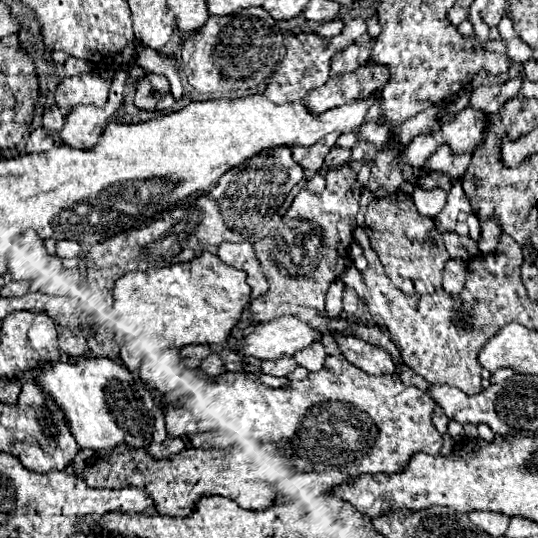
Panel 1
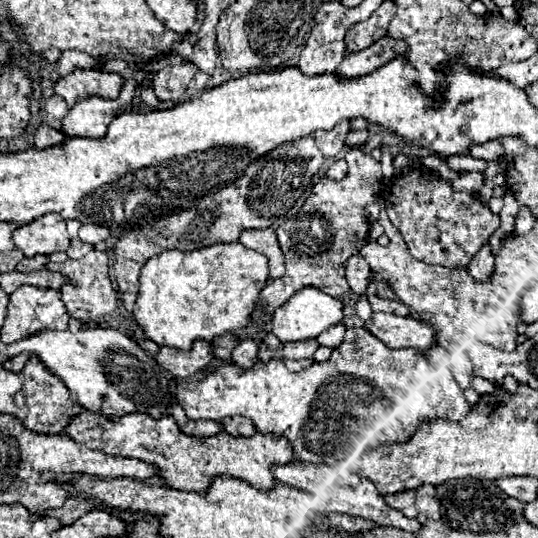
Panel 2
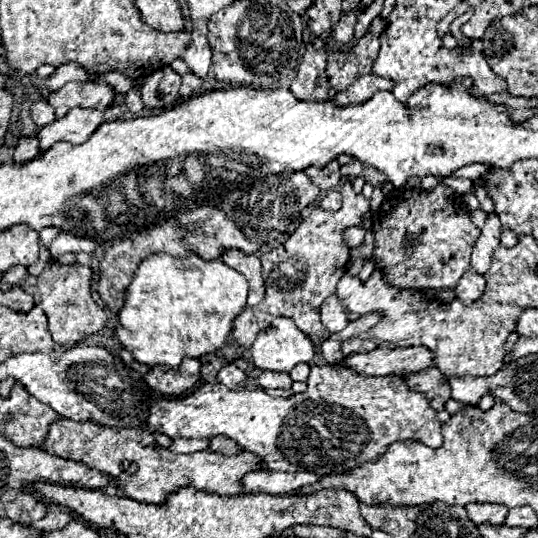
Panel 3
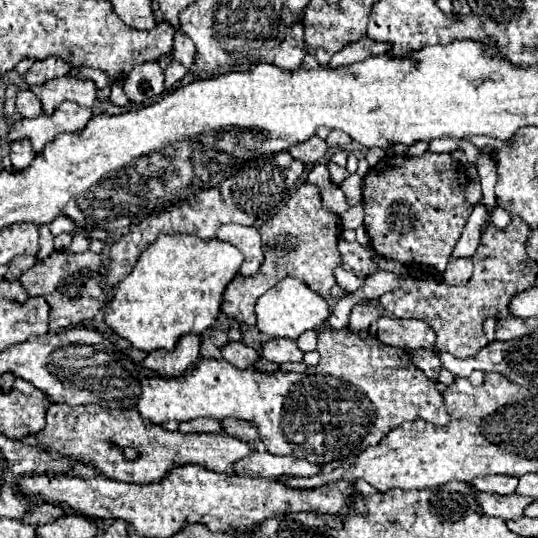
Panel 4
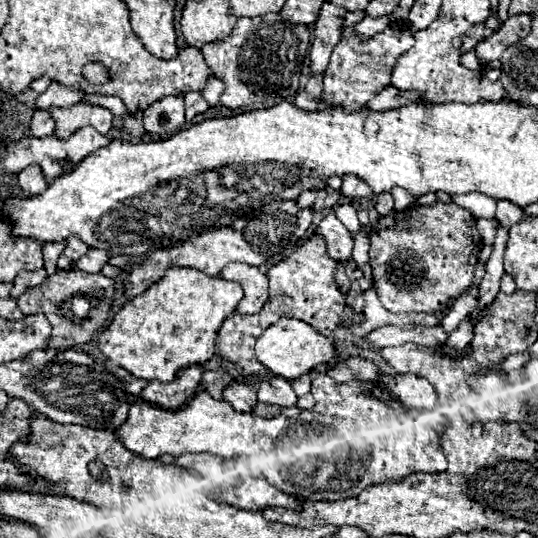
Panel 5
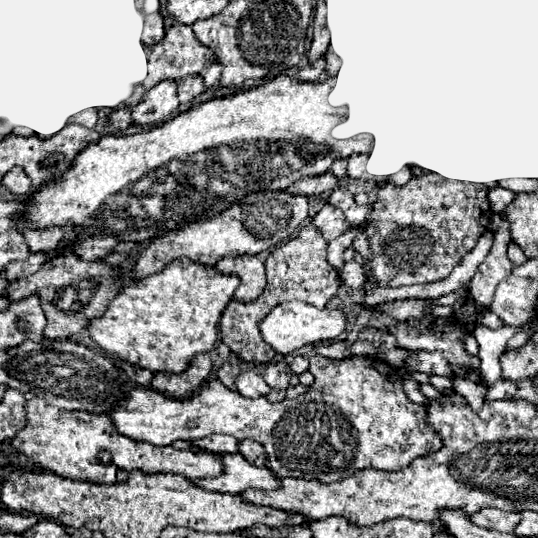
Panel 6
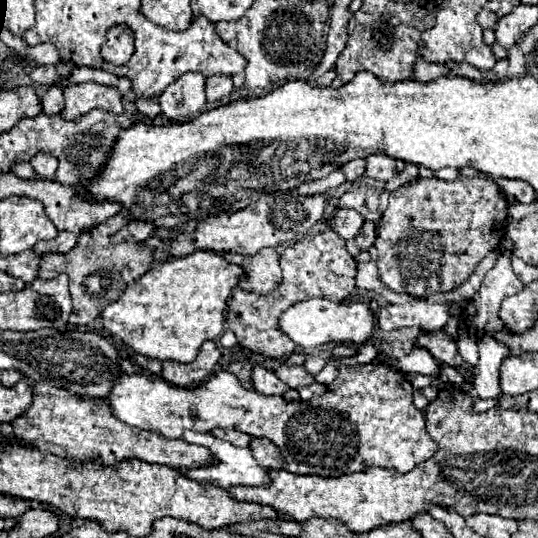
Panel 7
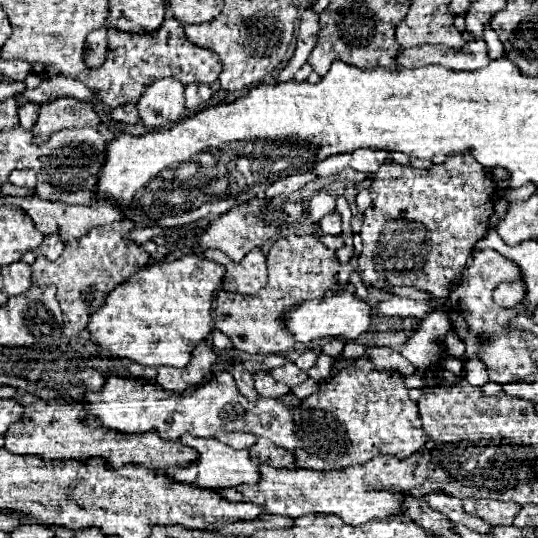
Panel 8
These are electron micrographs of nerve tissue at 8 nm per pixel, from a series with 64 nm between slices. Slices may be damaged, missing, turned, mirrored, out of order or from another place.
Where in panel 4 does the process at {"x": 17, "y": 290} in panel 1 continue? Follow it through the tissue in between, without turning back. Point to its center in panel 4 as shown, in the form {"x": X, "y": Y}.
{"x": 23, "y": 262}

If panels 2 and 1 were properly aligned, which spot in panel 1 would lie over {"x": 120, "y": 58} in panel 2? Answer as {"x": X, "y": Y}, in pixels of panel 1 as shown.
{"x": 107, "y": 66}

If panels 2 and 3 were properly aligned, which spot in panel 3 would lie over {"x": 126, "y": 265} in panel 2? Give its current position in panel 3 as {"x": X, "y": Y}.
{"x": 105, "y": 280}

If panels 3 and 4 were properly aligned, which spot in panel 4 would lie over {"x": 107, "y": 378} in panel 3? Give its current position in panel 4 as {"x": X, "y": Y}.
{"x": 103, "y": 364}

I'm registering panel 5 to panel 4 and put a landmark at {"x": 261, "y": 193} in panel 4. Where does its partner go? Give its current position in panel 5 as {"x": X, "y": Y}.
{"x": 270, "y": 234}

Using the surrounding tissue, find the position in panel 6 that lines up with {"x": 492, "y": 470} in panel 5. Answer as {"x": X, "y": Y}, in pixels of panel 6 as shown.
{"x": 493, "y": 450}

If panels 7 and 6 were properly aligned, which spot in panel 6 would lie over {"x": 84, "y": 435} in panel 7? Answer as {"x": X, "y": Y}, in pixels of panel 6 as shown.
{"x": 77, "y": 446}

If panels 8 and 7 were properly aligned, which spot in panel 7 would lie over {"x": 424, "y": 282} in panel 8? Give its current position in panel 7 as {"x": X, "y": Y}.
{"x": 437, "y": 291}

